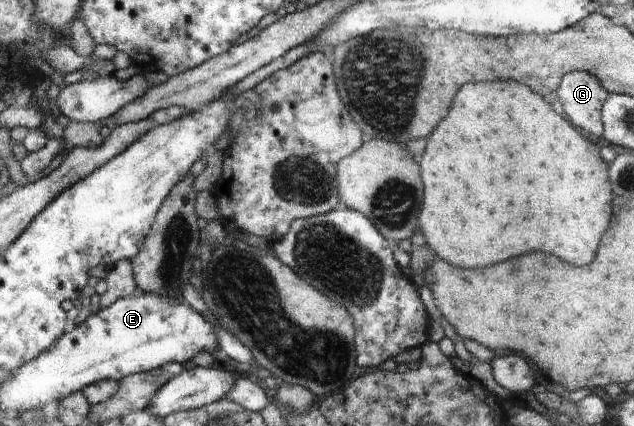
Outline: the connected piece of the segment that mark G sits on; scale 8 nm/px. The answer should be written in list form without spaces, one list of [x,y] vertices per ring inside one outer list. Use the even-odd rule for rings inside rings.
[[[573,71],[557,90],[565,116],[591,136],[604,134],[603,106],[610,93],[596,75]]]

